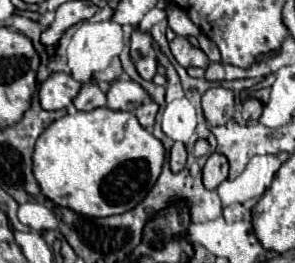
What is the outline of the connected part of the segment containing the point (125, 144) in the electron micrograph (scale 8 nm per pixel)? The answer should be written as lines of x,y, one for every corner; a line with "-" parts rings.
98,108
52,122
36,140
34,178
40,192
82,216
106,218
136,208
152,190
164,164
164,146
140,126
134,112

